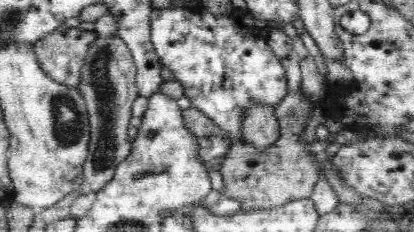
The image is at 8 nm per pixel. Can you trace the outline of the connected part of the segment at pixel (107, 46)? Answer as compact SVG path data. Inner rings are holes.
M117 35L98 36L97 40L89 46L87 56L83 60L83 68L81 68L81 80L79 80L78 92L83 96L87 105L89 115L90 140L88 146L88 154L82 166L85 187L89 191L101 190L107 182L113 178L118 164L121 164L129 153L132 146L127 139L127 129L129 128L129 120L131 120L131 106L135 99L139 96L136 82L136 64L127 46L127 43Z

